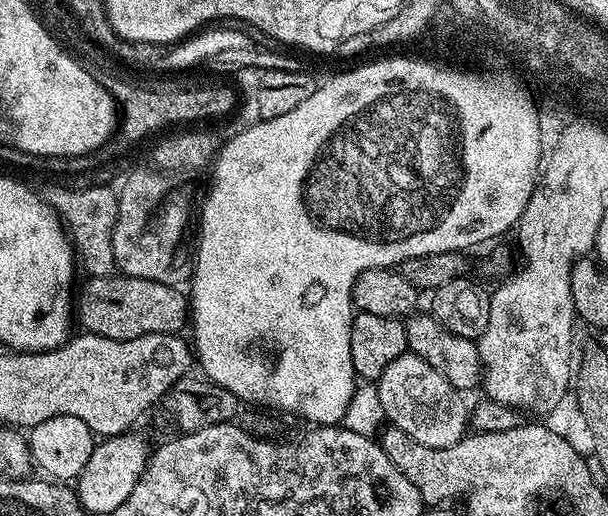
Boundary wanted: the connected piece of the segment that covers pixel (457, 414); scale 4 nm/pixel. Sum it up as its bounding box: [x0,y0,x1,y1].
[375,351,471,447]

